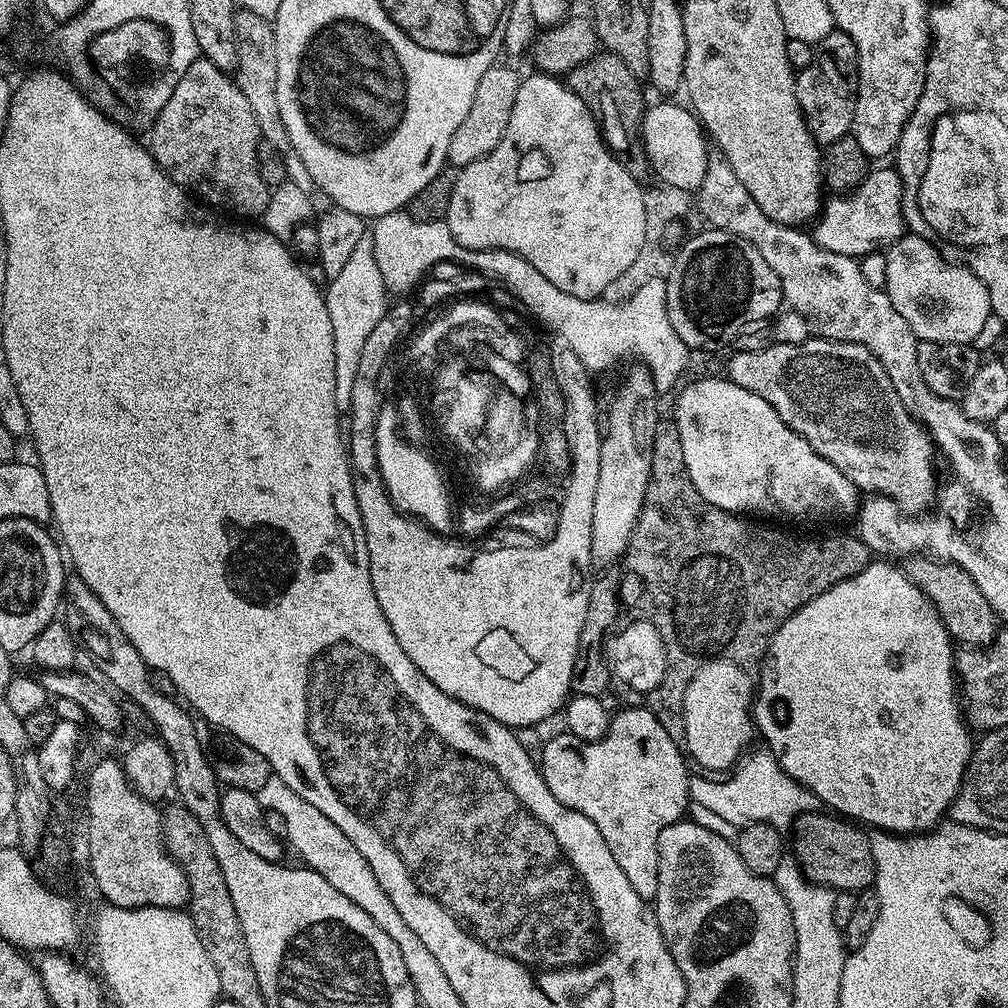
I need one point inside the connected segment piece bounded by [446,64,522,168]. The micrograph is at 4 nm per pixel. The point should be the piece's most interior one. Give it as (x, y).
(481, 128)

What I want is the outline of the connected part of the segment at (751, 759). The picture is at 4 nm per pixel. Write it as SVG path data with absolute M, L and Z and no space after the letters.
M760 746L752 754L747 753L730 774L733 775L722 781L716 778L713 779L716 781L710 782L707 775L693 775L689 779L689 797L696 803L704 804L736 827L756 823L769 824L772 820L772 768L780 765L777 761L772 764L775 759L771 749Z

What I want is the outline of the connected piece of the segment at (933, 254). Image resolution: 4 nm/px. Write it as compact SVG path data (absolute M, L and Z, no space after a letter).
M914 230L893 248L887 249L883 290L921 341L972 342L985 325L986 318L994 313L992 283L984 277L984 271L967 256L946 251L934 238L930 238L930 234L919 230Z

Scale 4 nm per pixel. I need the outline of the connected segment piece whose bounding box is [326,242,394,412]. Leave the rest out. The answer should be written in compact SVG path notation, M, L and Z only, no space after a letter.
M368 242L358 245L330 286L332 289L327 289L326 295L330 322L334 322L334 346L338 350L338 402L341 412L351 412L354 386L358 386L358 370L362 370L362 358L366 358L370 338L374 338L378 326L386 322L394 305L390 294L386 294L382 274L378 274L378 265L374 262L374 250Z

